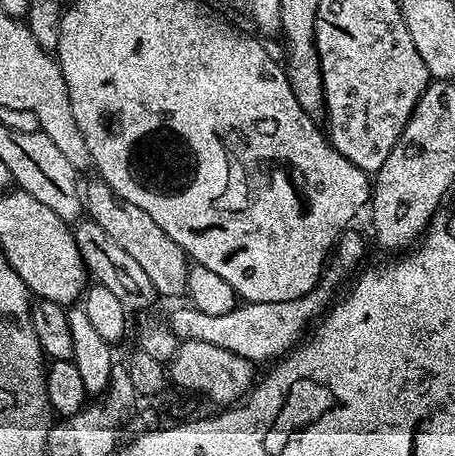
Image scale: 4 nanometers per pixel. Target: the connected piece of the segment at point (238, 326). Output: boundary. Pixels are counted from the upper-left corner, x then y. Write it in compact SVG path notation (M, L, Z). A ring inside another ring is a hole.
M312 290L302 298L290 301L241 303L229 313L211 317L191 305L175 308L165 319L168 328L177 339L207 341L235 352L252 363L273 361L284 356L296 346L305 324L314 322L326 306L327 295L321 290ZM325 303L325 304L324 304Z

